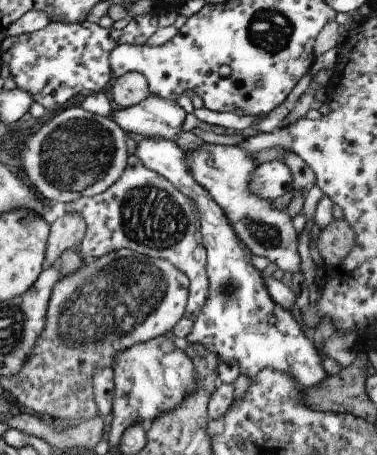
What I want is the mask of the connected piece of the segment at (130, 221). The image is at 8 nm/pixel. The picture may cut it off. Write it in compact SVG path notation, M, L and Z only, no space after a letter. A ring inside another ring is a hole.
M131 154L115 183L99 195L66 203L65 212L77 213L85 221L86 230L77 246L81 259L103 257L103 254L127 248L149 258L165 259L189 279L183 317L170 329L175 337L185 337L207 299L206 253L197 210L191 199L162 175L143 167Z

